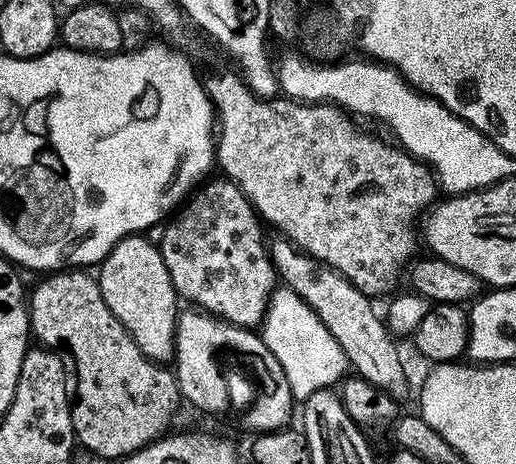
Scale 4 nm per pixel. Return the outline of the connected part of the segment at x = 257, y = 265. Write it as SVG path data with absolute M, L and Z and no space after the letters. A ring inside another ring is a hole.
M206 180L176 210L172 220L160 230L162 233L159 248L163 255L163 263L167 263L171 283L177 288L178 298L185 300L186 297L198 310L222 317L233 325L257 327L265 320L269 298L273 296L279 278L273 267L273 260L269 258L267 240L265 241L264 235L261 234L262 218L234 181L220 180Z

